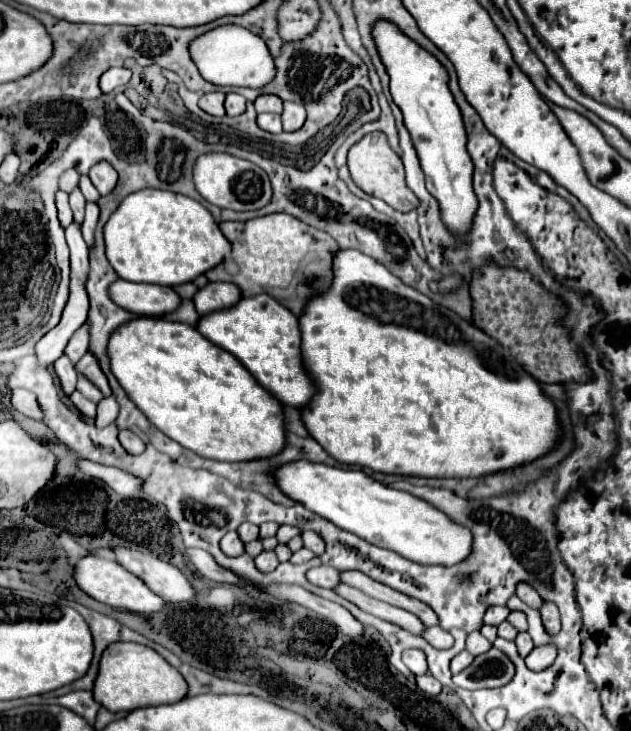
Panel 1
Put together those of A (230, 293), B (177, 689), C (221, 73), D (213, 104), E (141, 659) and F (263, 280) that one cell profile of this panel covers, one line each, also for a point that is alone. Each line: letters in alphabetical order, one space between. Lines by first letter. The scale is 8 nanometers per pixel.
A
B E
C
D
F

